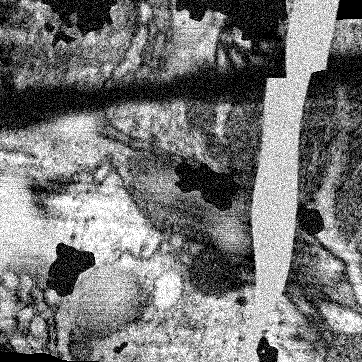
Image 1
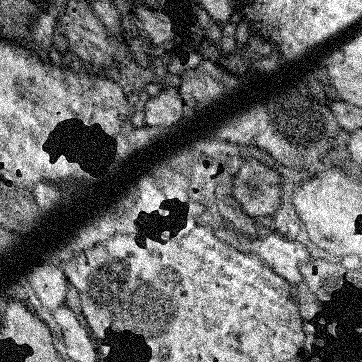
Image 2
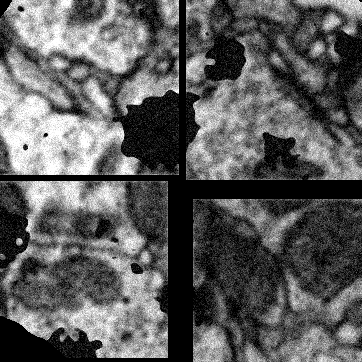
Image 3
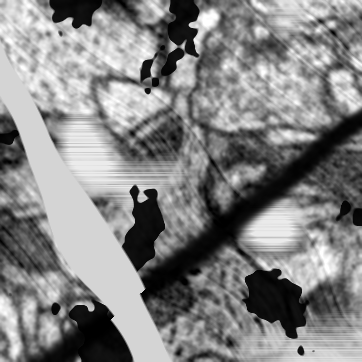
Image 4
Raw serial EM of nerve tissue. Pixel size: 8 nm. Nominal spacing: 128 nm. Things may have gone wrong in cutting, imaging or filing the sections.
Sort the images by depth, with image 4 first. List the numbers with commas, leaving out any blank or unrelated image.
4, 2, 3, 1

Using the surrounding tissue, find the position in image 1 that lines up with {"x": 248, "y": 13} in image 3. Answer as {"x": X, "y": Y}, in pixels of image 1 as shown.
{"x": 156, "y": 25}

